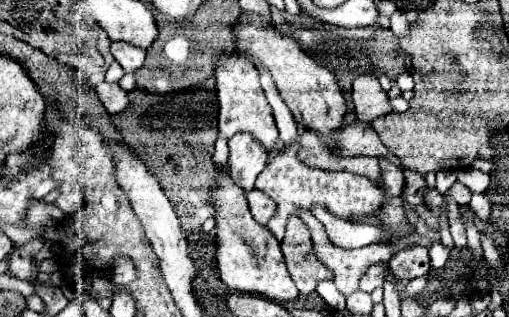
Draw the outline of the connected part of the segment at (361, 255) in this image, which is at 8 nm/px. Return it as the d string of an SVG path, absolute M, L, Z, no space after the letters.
M300 210L299 217L302 219L302 222L310 228L310 234L312 234L312 242L314 242L314 252L316 256L320 258L320 262L324 262L324 266L328 266L328 270L334 272L334 284L336 288L344 294L344 296L350 296L358 290L358 282L362 278L362 274L378 264L378 262L388 262L392 258L392 248L394 244L392 242L382 242L382 244L370 244L370 246L364 246L364 248L358 248L358 250L344 250L344 248L338 248L330 242L328 234L326 234L326 228L322 222L318 222L311 212L308 210Z

